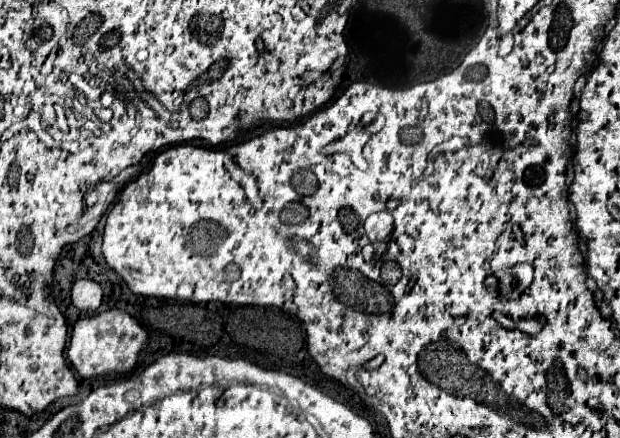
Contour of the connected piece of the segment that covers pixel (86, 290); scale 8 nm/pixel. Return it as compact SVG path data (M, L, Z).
M90 278L78 280L72 286L72 304L80 312L96 312L98 306L102 304L102 296L104 296L104 292L102 292L100 284Z

